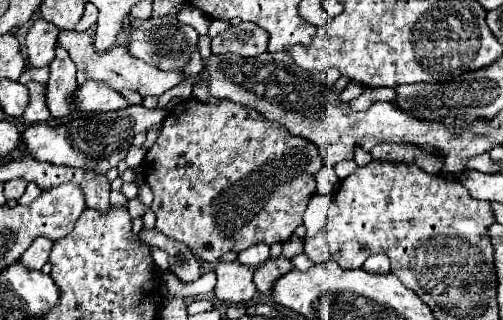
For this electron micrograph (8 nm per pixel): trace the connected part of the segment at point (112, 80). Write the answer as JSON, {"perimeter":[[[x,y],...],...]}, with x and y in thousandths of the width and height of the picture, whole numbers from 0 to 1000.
{"perimeter":[[[117,94],[117,113],[113,113],[113,138],[121,150],[129,150],[141,175],[141,188],[149,194],[153,206],[153,256],[165,263],[173,250],[189,250],[189,256],[201,256],[201,263],[213,263],[221,281],[233,281],[241,288],[245,275],[256,275],[256,281],[268,281],[276,288],[280,300],[320,300],[324,288],[364,263],[372,250],[372,238],[360,225],[360,219],[316,219],[316,213],[304,213],[264,175],[256,175],[249,163],[245,144],[225,144],[221,156],[189,156],[185,150],[185,131],[181,131],[181,113],[173,100],[149,100],[149,94]]]}

